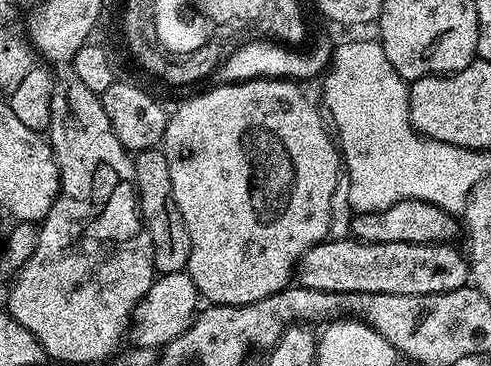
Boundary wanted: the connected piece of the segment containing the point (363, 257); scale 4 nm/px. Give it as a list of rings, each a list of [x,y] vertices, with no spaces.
[[[331,237],[299,258],[297,283],[318,291],[360,291],[370,295],[443,294],[468,286],[469,260],[451,243],[361,243],[350,237]]]

